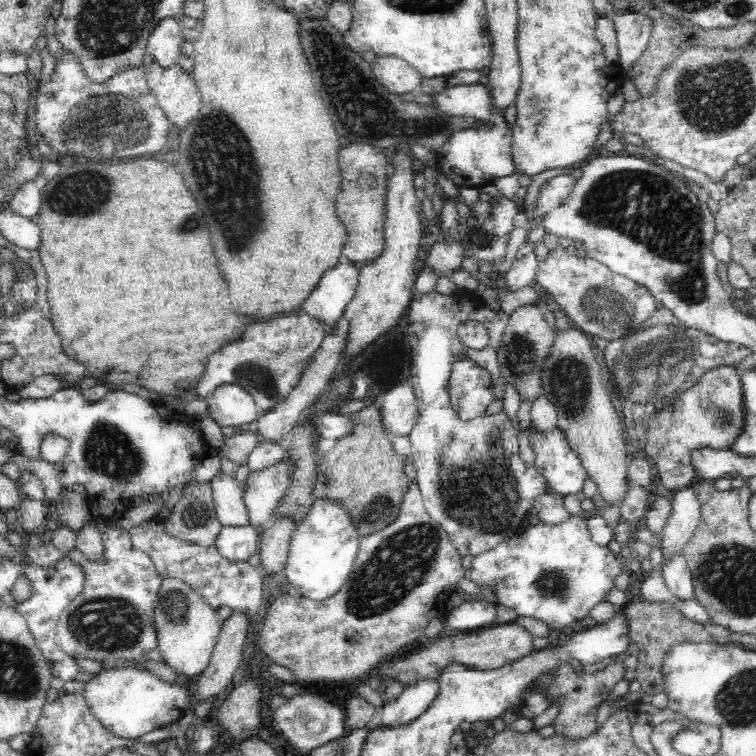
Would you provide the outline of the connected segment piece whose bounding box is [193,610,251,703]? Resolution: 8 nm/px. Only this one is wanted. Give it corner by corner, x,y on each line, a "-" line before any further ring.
248,612
233,613
221,626
214,650
208,666
201,672
194,694
196,703
204,698
215,698
226,693
232,676
242,660
242,648
248,640
247,630
250,628

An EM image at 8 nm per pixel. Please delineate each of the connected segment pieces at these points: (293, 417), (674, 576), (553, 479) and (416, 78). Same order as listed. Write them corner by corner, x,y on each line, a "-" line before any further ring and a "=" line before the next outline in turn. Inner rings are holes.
342,318
335,326
335,330
332,329
324,337
322,344
314,352
314,356
310,358
310,362
306,365
300,382
291,390
286,400
276,404
273,410
260,412
260,416
257,418
258,431
256,432
260,442
262,440
270,440
277,444
284,444
286,442
286,439
296,427
296,422
299,422
300,418
305,416
304,410
308,410
308,406
312,402
316,402
316,398
324,392
324,388
328,381
330,381
334,368
340,364
341,355
344,354
346,338
348,338
348,322
=
676,554
663,564
663,575
668,589
674,593
677,599
692,601
695,598
693,589
692,572
687,566
687,561
683,554
=
528,427
530,443
536,454
535,468
554,494
566,497
583,491
587,473
572,451
564,432
555,428
552,432
536,433
=
376,56
376,62
370,63
373,77
390,93
415,94
422,84
421,75
402,58
394,56

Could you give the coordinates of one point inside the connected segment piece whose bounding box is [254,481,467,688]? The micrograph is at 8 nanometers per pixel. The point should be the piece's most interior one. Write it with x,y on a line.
402,575

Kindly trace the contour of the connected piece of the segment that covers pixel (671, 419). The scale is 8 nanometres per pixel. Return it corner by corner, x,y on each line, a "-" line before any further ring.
718,366
709,370
700,377
698,384
680,393
672,406
662,407
652,416
647,433
645,455
656,465
655,468
659,471
662,485
668,491
676,492
694,485
696,477
692,465
692,450
700,448
728,450
728,448
734,446
736,438
744,432
746,413
743,410
744,401
740,376
740,370
732,366

